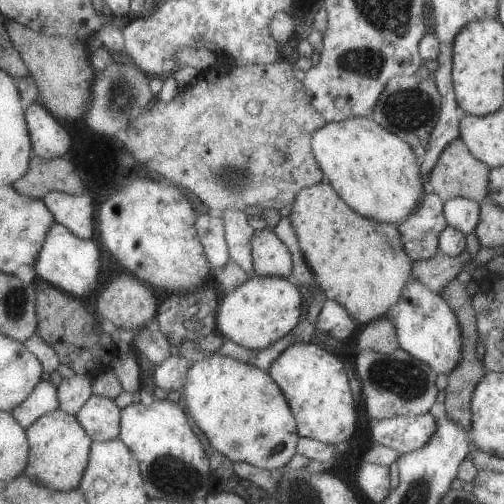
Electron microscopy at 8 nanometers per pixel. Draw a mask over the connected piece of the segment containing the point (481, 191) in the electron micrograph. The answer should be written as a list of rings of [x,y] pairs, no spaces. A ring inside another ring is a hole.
[[[462,137],[450,141],[450,144],[442,151],[436,166],[430,171],[428,191],[436,193],[444,202],[454,197],[466,197],[467,199],[482,204],[489,194],[489,172],[491,168],[480,162],[468,150]]]

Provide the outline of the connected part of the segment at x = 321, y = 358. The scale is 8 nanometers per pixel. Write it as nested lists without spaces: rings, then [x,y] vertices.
[[[294,343],[272,361],[270,376],[284,393],[297,422],[297,433],[331,446],[348,442],[358,426],[357,407],[342,360],[327,347]]]

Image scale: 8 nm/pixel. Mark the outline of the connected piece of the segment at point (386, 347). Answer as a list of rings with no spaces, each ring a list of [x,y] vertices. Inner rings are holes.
[[[387,316],[370,321],[358,334],[359,350],[373,350],[377,353],[392,354],[400,348],[395,325]]]

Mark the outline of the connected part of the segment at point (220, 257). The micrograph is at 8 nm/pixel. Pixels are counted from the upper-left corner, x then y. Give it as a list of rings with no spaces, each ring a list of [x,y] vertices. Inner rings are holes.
[[[216,213],[198,215],[195,222],[200,242],[212,267],[221,268],[231,260],[223,218]]]

